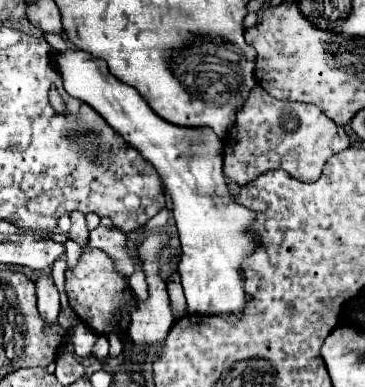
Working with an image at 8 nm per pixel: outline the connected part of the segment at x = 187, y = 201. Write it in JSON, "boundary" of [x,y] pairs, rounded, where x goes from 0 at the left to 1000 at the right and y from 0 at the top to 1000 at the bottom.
{"boundary":[[[189,121],[178,132],[156,132],[151,163],[178,235],[266,282],[271,297],[288,302],[359,380],[375,380],[386,401],[419,421],[447,468],[447,483],[463,494],[496,612],[490,705],[512,767],[512,804],[551,814],[666,804],[677,767],[666,752],[660,669],[699,638],[699,618],[671,592],[693,576],[693,550],[638,525],[638,509],[627,504],[611,468],[611,442],[600,447],[600,437],[589,437],[578,478],[562,488],[545,483],[540,463],[518,442],[518,421],[551,401],[584,406],[589,432],[605,432],[611,370],[584,349],[578,333],[490,333],[447,313],[408,282],[397,256],[386,256],[364,225],[332,214],[299,189],[288,158],[222,127]]]}

